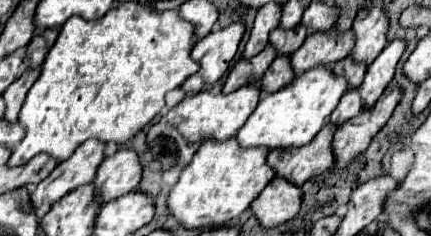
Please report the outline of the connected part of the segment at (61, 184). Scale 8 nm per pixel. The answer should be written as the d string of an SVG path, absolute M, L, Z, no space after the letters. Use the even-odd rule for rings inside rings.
M87 139L87 143L79 145L79 151L75 151L71 159L61 161L51 175L35 187L31 193L31 205L37 209L43 205L43 201L55 203L69 191L91 183L99 163L103 161L103 147L105 145L97 139Z

